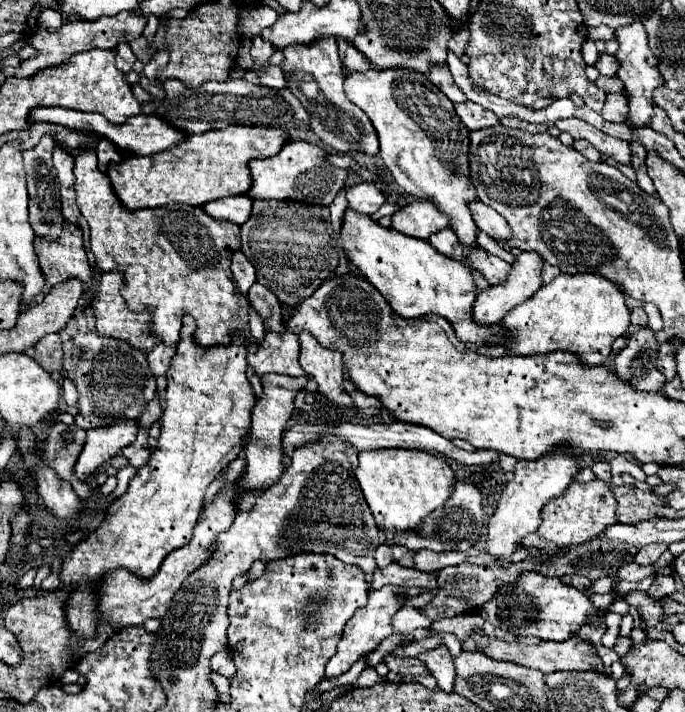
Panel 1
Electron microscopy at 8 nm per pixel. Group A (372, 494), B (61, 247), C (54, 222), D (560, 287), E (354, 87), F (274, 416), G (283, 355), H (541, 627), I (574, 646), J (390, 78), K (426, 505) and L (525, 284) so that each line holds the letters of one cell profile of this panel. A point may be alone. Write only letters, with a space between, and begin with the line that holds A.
A K
B
C
D
E J
F
G
H
I
L

